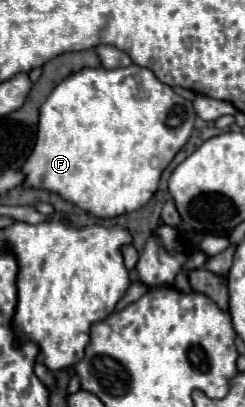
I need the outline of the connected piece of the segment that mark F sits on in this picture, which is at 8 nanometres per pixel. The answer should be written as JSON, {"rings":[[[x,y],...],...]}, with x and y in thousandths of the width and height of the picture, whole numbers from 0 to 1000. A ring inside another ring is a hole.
{"rings":[[[567,160],[453,174],[420,165],[331,170],[249,199],[167,258],[135,376],[78,415],[102,430],[94,459],[216,469],[396,538],[461,538],[559,518],[624,484],[665,415],[763,351],[788,322],[788,297],[796,268],[780,248],[731,238],[592,165],[584,174]]]}

